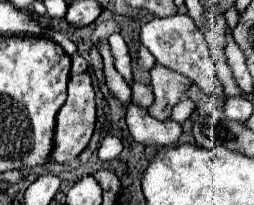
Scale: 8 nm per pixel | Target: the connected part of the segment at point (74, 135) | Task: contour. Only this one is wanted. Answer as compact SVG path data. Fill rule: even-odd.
M79 74L71 76L69 80L69 96L67 102L61 106L57 114L57 130L55 130L55 150L51 154L53 162L69 162L77 158L85 146L89 144L93 130L95 130L95 120L97 120L97 106L95 106L95 90L91 84L89 74Z

